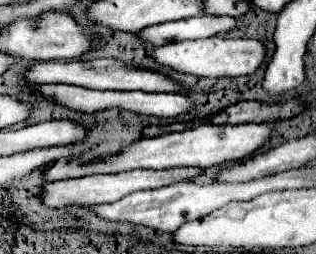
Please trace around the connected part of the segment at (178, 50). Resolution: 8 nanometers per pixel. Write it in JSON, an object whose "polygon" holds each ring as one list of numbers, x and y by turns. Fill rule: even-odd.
{"polygon":[[211,36,211,38,203,38,203,40,195,40,195,42,175,42,175,46,155,48,153,58,161,66,167,66,175,72,191,74,197,78,245,76,245,74,253,74,261,66,261,62,265,60,265,50,263,50,261,42,255,42,255,40,229,40,229,38]]}

